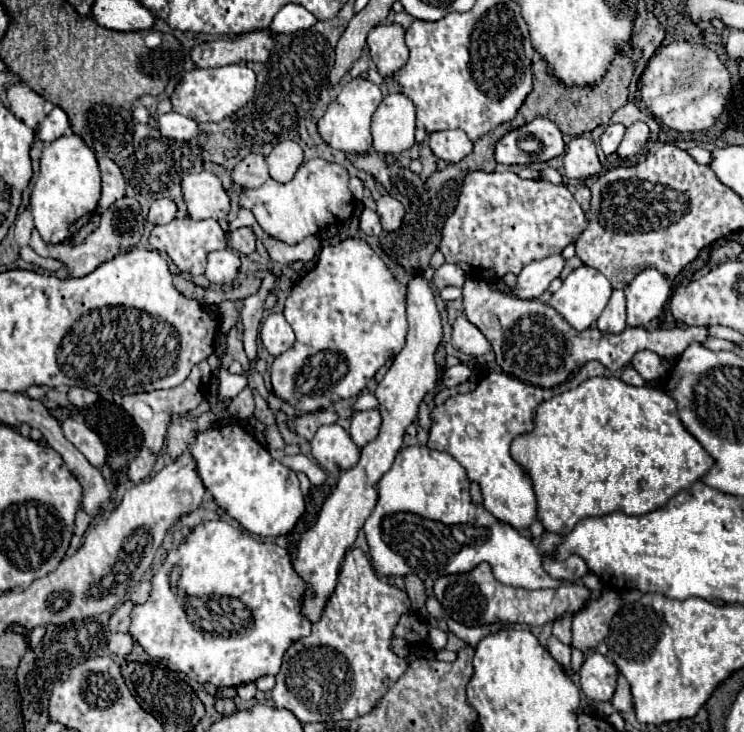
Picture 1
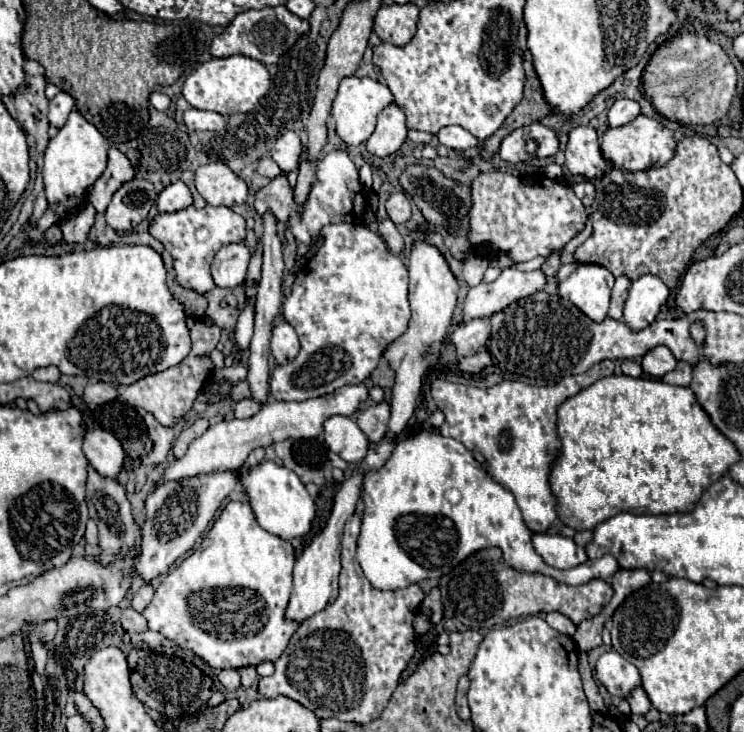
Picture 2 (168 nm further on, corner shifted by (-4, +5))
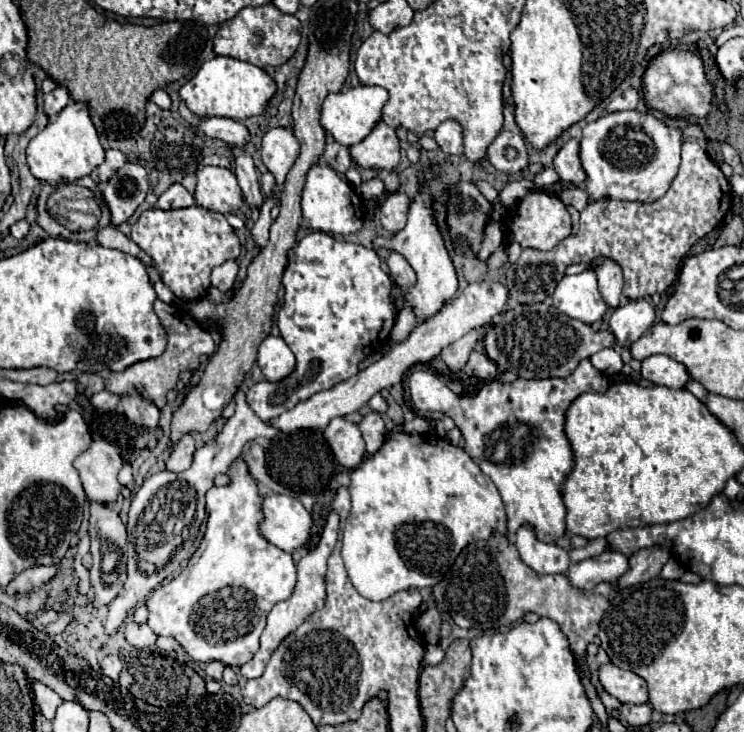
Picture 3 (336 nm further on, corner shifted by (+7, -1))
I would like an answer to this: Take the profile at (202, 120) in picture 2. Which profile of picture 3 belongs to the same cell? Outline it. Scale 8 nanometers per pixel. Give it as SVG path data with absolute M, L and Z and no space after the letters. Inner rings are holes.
M202 118L196 128L208 138L218 138L236 146L244 146L250 140L248 128L232 118Z

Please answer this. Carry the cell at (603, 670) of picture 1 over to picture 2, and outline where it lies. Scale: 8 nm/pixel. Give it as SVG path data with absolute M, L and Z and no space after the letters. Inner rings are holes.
M615 650L605 652L599 658L595 672L597 672L599 682L609 690L609 694L619 696L619 698L627 698L631 690L641 686L639 670Z

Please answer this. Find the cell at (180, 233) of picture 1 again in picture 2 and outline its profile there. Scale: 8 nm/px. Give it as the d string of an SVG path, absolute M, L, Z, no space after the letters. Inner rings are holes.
M207 204L201 210L197 210L195 206L189 206L189 208L183 208L177 212L157 214L149 224L149 234L153 238L157 238L165 246L165 250L173 256L177 282L183 288L205 294L215 288L215 282L209 272L213 256L219 252L219 248L245 240L245 218L235 214L227 206L209 206Z

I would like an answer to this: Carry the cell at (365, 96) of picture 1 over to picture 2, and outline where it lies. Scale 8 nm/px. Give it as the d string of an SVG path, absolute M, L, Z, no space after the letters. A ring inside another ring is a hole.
M357 76L343 78L339 84L337 98L333 100L333 112L331 112L339 138L349 146L359 146L361 142L365 142L375 130L377 114L391 102L393 102L393 94L383 82L371 78L357 78Z

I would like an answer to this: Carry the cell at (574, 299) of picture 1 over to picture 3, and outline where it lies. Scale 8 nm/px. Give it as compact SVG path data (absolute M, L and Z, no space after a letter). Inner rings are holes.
M592 268L584 270L582 274L576 274L576 276L564 276L558 282L558 286L552 294L552 300L560 312L564 312L584 324L594 324L594 322L602 320L602 316L608 310L604 300L600 298L596 274Z

